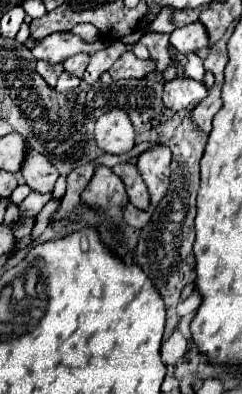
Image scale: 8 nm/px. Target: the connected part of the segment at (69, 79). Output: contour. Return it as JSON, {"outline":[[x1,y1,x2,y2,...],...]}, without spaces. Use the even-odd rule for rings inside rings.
{"outline":[[63,73,63,75,59,77,59,81,57,81,57,87,55,87,55,89,57,89,59,93,65,93,65,91,71,91,71,89,75,89,79,83,81,83,81,81,79,81,77,77]]}

